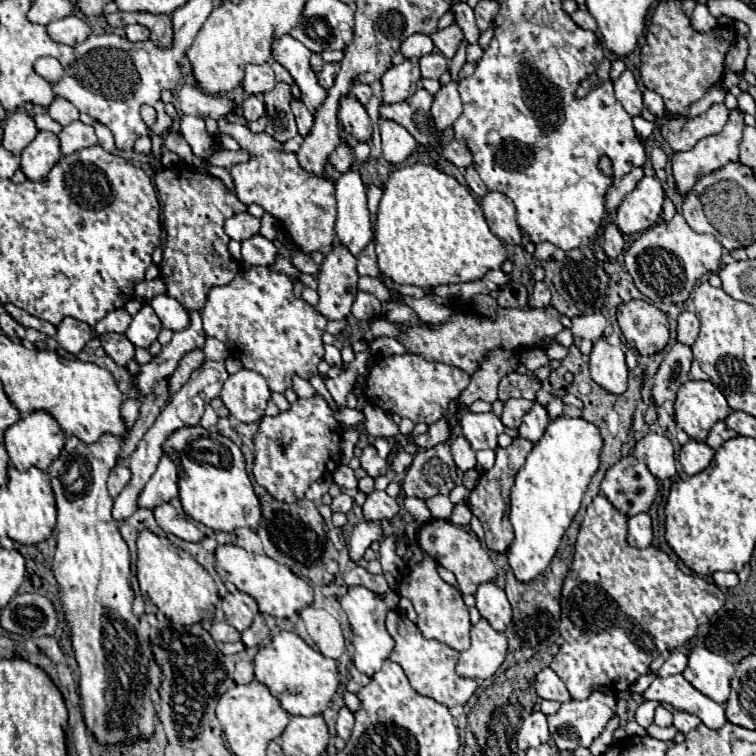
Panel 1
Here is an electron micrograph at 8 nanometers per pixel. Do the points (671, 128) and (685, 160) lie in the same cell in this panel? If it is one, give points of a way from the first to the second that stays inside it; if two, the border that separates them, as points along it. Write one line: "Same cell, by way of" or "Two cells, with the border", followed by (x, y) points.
Two cells, with the border (675, 152), (687, 151), (695, 147), (696, 143), (700, 142), (700, 139), (708, 137), (708, 135), (720, 133), (728, 122), (730, 110)

